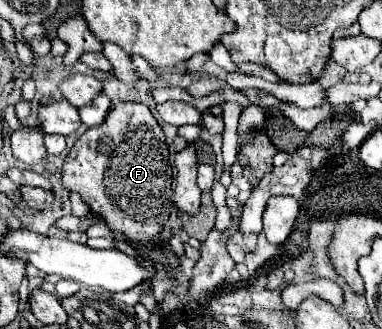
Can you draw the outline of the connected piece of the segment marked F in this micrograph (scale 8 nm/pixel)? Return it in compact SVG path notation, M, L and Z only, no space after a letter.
M120 102L108 112L102 126L84 132L64 158L62 186L78 192L106 226L128 242L154 246L168 224L172 202L172 166L164 132L144 104Z

